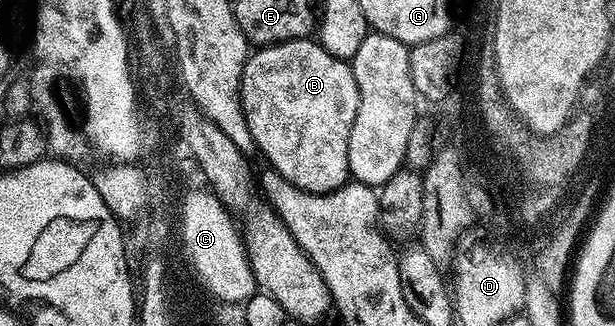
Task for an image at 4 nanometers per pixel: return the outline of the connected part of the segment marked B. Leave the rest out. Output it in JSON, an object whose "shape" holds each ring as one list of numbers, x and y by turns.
{"shape":[[314,38,290,39,284,43,273,43,270,45,260,46,252,50,247,56,247,64,241,77,241,93,239,94,243,102,243,112,245,121,249,125,250,142,255,142,261,150,267,154,270,166,281,177,285,177,294,187,300,191,312,191,314,195,327,195,331,191,342,187,349,179,349,133,353,129,353,121,357,117,357,105,359,104,359,90,357,81,351,72,351,64,348,60,333,57,323,46]]}

